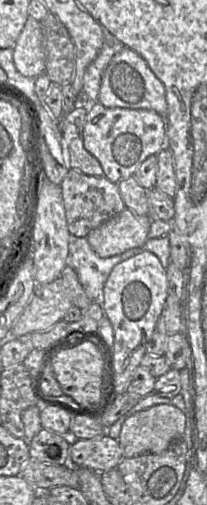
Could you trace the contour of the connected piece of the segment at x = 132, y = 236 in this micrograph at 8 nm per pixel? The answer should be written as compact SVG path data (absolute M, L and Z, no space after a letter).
M125 207L124 210L92 229L86 239L94 252L107 258L141 247L148 239L151 225L149 216L140 216Z

